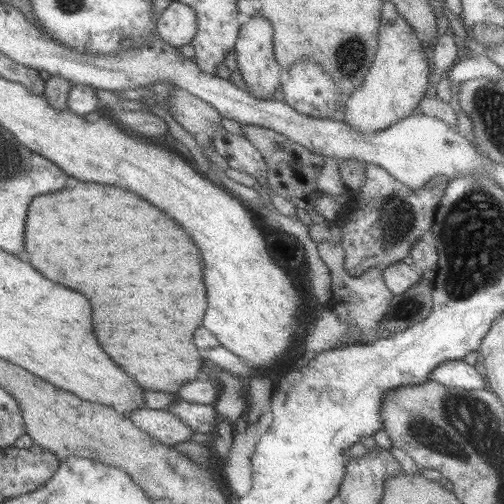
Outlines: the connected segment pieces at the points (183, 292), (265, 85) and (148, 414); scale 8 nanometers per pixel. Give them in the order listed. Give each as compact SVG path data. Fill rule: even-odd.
M78 182L78 186L74 186L74 188L64 188L64 190L54 192L54 194L42 194L42 196L36 196L32 200L30 210L28 210L28 218L26 218L24 244L26 244L26 252L30 254L30 264L42 276L46 276L48 280L52 280L56 284L62 284L66 288L78 290L90 300L90 304L92 304L92 326L94 326L94 334L98 338L100 348L138 386L148 388L151 391L176 394L183 384L199 377L199 372L203 369L206 361L204 354L198 354L198 348L192 342L192 334L200 326L200 322L204 318L204 312L208 308L206 288L204 288L204 282L202 282L202 270L204 270L202 268L202 256L200 256L200 250L194 246L192 238L184 230L180 230L180 226L172 218L164 216L164 212L160 212L156 206L148 204L140 196L136 196L132 192L126 192L122 188L112 188L112 186L104 186L104 184L92 184L92 182Z
M257 11L255 17L241 25L239 37L235 44L235 54L238 70L252 96L260 100L274 99L274 93L280 90L282 70L275 57L273 47L273 28L268 20Z
M140 408L130 412L128 416L140 430L168 446L174 446L180 441L188 441L194 434L189 426L166 410Z

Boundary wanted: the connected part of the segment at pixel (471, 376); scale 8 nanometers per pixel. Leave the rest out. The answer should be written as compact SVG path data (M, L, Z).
M448 360L438 365L429 376L430 381L439 382L448 388L463 388L464 390L480 390L488 388L480 372L474 365L463 360Z

